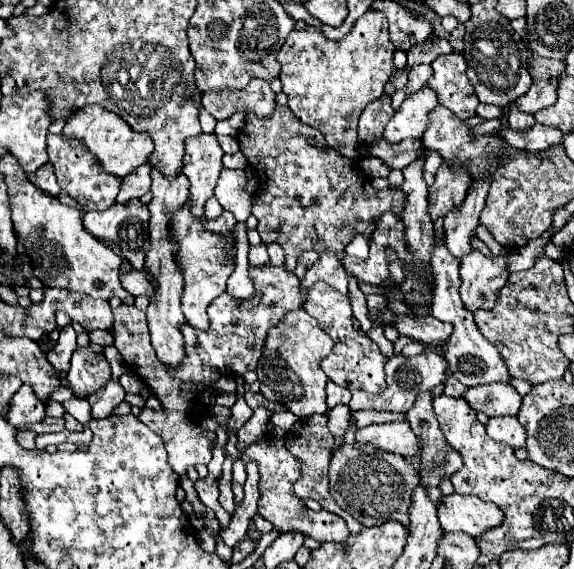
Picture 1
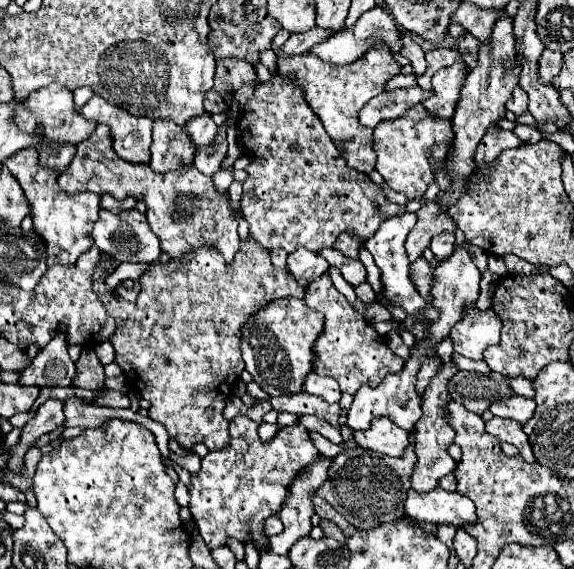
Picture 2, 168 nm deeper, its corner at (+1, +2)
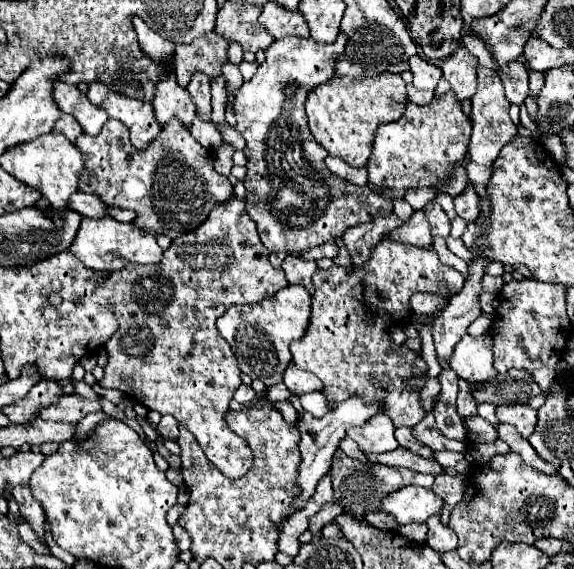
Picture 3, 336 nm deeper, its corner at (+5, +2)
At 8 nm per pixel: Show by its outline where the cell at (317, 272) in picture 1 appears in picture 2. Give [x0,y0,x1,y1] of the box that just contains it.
[335,233,365,259]

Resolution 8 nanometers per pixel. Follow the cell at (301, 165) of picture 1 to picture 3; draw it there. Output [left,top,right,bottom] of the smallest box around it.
[235,31,393,255]

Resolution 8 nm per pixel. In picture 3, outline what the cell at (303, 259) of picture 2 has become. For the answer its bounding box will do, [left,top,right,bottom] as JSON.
[281,255,317,293]

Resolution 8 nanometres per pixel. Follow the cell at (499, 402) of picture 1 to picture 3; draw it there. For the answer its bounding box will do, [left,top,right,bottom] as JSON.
[497,405,537,437]

